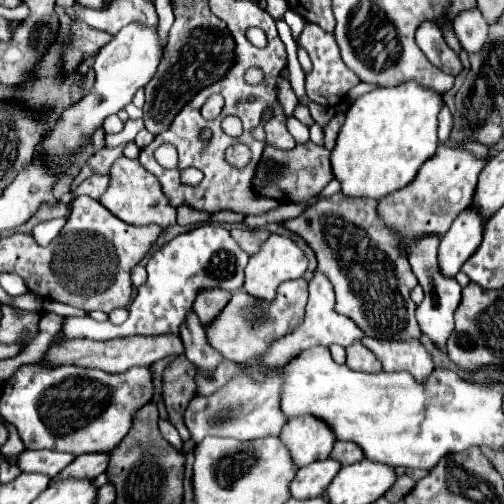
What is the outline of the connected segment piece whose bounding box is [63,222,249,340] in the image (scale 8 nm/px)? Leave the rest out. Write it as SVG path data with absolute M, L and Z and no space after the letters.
M201 224L185 234L179 234L157 250L147 264L149 280L137 288L135 300L129 304L129 318L121 326L113 326L109 321L97 322L91 318L65 318L63 332L69 338L89 338L89 340L110 340L125 336L155 336L155 334L179 334L187 312L193 306L197 290L203 288L223 288L239 290L245 280L245 266L249 254L233 240L229 230L219 224Z

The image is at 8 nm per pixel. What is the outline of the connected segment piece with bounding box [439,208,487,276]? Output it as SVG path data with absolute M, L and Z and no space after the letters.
M467 208L457 216L449 232L441 238L441 270L447 276L455 276L461 270L461 264L479 248L483 240L487 218L477 208Z

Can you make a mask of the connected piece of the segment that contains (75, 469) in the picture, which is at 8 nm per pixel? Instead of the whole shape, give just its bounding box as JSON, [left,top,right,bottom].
[53,452,109,482]

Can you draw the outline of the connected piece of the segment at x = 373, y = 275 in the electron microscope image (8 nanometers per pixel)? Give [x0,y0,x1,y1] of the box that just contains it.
[283,194,421,340]

